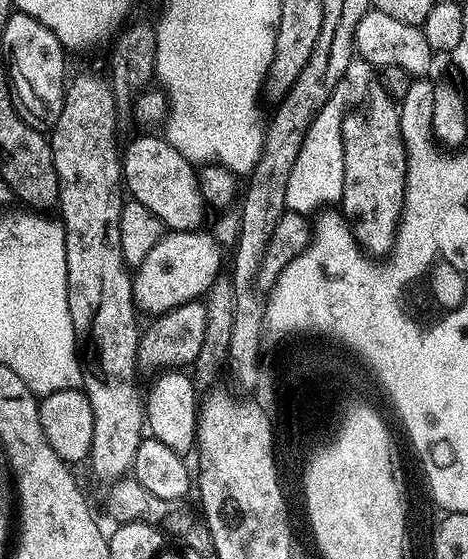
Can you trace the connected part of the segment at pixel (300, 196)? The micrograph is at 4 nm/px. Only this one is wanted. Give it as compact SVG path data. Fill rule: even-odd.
M328 103L316 115L310 131L305 135L299 163L293 167L293 175L289 175L289 187L285 191L285 199L287 200L287 208L292 213L311 215L322 205L342 202L343 114L345 109L344 106L335 104Z

